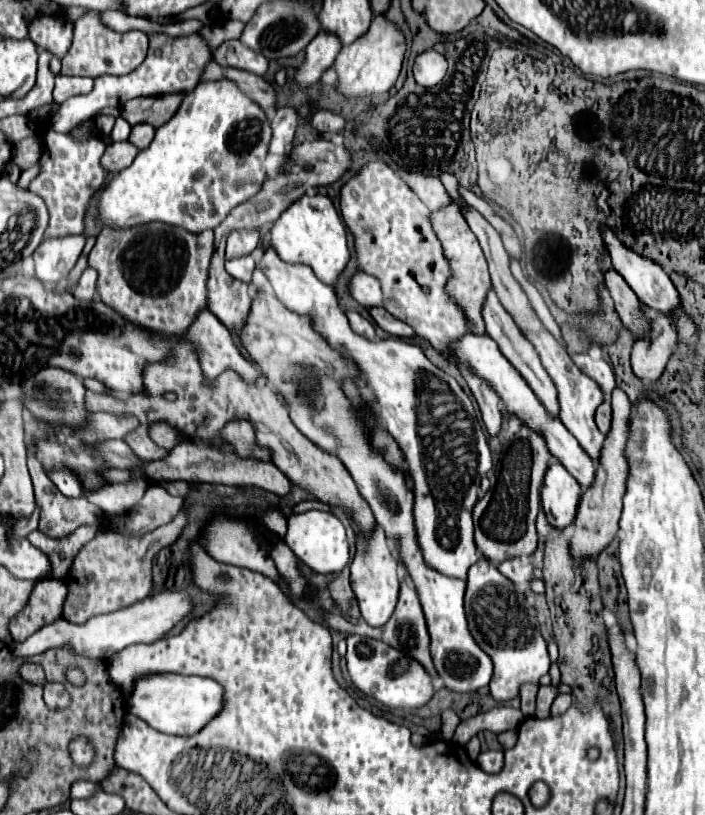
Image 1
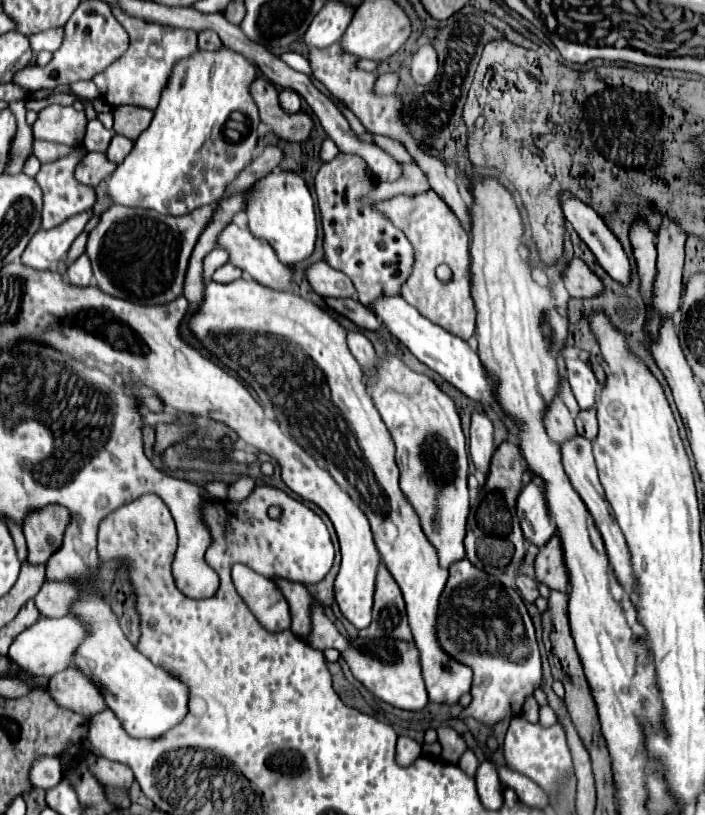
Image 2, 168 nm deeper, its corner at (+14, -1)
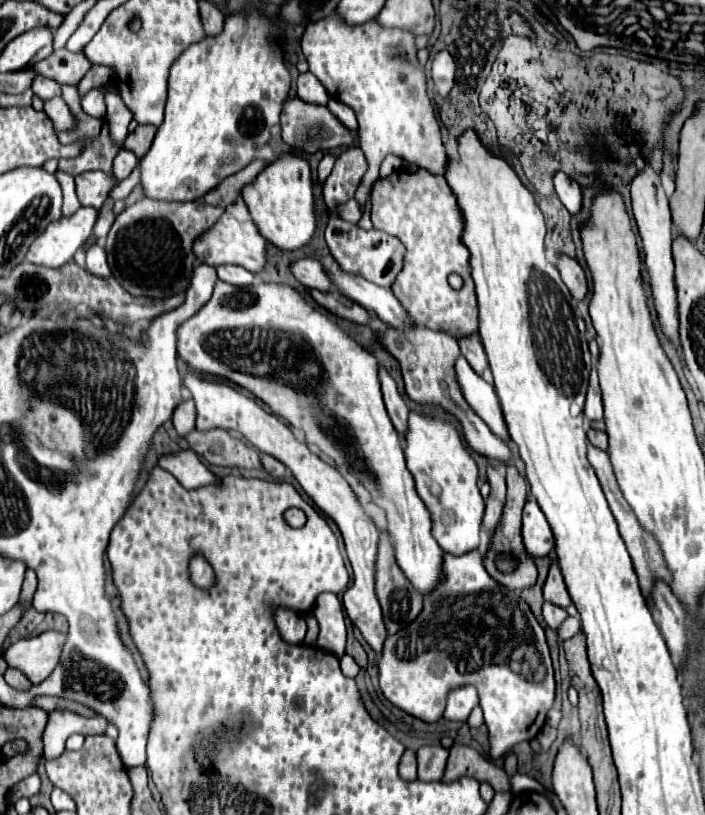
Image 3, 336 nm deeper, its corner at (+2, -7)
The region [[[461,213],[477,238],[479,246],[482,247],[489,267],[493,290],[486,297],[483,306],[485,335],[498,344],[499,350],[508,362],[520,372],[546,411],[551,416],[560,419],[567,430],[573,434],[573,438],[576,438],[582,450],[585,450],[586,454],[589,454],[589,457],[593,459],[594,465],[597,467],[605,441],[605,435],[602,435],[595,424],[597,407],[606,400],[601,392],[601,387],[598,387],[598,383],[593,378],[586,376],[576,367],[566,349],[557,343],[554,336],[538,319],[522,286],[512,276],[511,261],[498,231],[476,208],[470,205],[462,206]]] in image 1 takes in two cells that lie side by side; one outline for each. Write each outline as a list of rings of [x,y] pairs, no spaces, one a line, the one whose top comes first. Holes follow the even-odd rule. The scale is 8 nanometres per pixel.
[[[470,205],[462,206],[461,213],[468,227],[477,238],[479,246],[482,247],[484,257],[486,257],[489,267],[489,275],[495,294],[497,294],[500,303],[504,306],[508,314],[510,314],[510,317],[513,318],[515,324],[520,328],[522,335],[534,345],[543,368],[546,369],[546,372],[554,381],[558,391],[560,421],[566,426],[567,430],[573,434],[573,438],[576,438],[582,450],[585,450],[586,454],[589,454],[589,457],[593,459],[595,467],[597,467],[605,441],[605,435],[602,435],[602,432],[600,432],[600,429],[595,424],[597,407],[599,404],[602,404],[602,401],[606,400],[601,392],[601,387],[598,387],[598,383],[596,383],[593,378],[586,376],[586,374],[583,374],[582,371],[576,367],[571,356],[566,352],[566,349],[563,348],[561,344],[557,343],[554,336],[548,332],[546,327],[543,326],[543,323],[538,319],[522,286],[520,286],[520,283],[512,276],[512,271],[510,271],[511,261],[509,255],[506,253],[506,249],[502,243],[502,237],[498,234],[498,231],[491,226],[490,222],[488,222],[476,208]]]
[[[494,289],[486,297],[486,302],[483,306],[483,323],[485,323],[486,328],[485,335],[488,335],[489,338],[492,338],[498,344],[499,350],[504,354],[508,362],[520,372],[520,375],[530,385],[530,389],[533,390],[534,395],[538,397],[538,400],[546,408],[546,411],[551,416],[559,418],[559,398],[554,381],[550,378],[546,369],[543,368],[534,345],[522,335],[518,325],[515,324],[513,318],[510,317],[510,314],[508,314],[504,306],[500,303]]]

